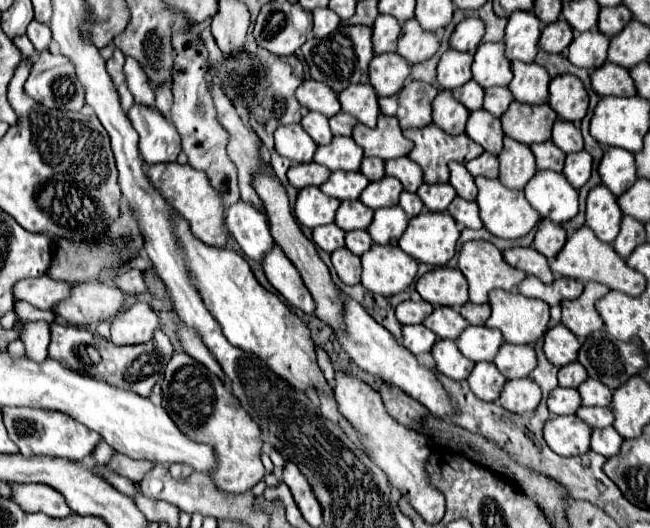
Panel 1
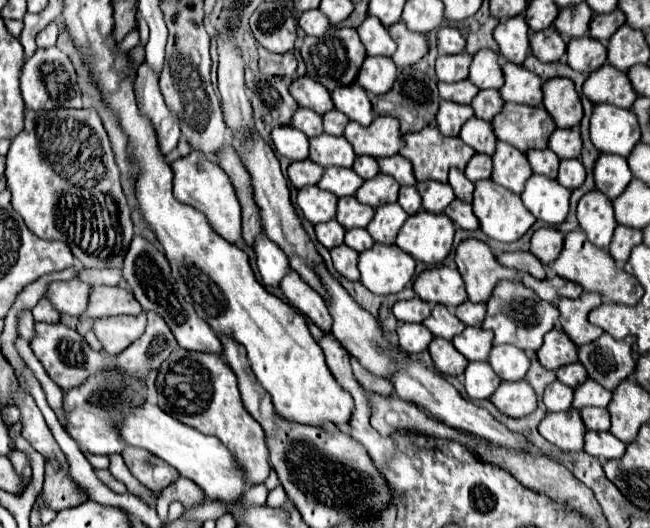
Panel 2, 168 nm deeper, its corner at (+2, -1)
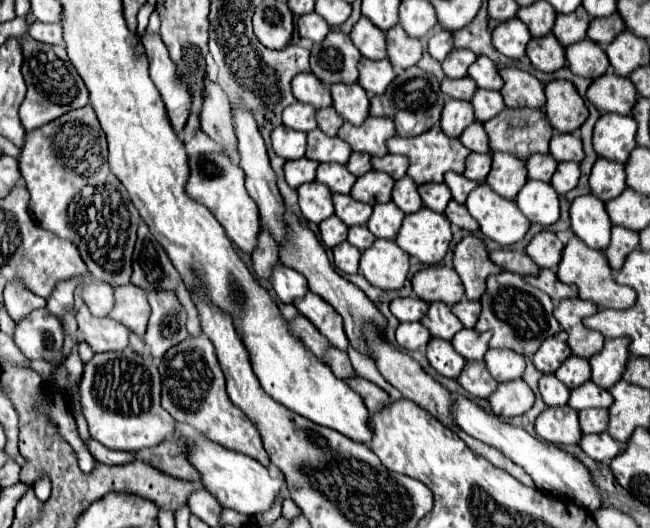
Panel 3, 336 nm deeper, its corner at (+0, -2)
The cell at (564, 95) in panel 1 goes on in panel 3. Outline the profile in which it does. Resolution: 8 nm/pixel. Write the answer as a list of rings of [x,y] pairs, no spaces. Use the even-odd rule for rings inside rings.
[[[550,81],[546,85],[546,117],[556,133],[572,133],[588,119],[584,99],[570,81]]]

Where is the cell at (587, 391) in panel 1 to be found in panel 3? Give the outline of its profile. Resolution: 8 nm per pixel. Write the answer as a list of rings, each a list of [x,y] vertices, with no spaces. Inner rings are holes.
[[[586,381],[584,385],[572,389],[568,405],[572,409],[576,409],[576,411],[590,409],[590,407],[604,407],[604,409],[608,409],[612,405],[612,401],[614,401],[614,397],[606,389],[600,389],[596,383]]]

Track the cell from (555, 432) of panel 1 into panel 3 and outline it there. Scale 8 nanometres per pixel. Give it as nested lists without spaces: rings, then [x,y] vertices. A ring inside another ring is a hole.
[[[548,407],[536,419],[536,433],[554,445],[576,445],[580,443],[582,431],[578,423],[578,411],[572,407]]]

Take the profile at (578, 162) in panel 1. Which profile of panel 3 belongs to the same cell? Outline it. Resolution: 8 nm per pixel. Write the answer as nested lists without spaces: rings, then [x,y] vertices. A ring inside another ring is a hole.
[[[568,161],[568,163],[558,165],[550,183],[562,195],[562,193],[568,193],[570,189],[574,189],[578,185],[578,179],[580,179],[580,165]]]

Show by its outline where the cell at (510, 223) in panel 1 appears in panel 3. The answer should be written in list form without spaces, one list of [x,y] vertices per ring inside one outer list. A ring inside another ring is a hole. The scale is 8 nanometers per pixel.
[[[480,183],[472,189],[466,207],[478,221],[480,231],[498,245],[512,245],[524,239],[530,229],[530,221],[520,213],[516,201],[500,197],[488,183]]]

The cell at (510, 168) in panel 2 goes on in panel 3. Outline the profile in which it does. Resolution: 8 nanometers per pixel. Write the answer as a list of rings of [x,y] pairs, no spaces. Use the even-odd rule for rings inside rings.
[[[494,153],[492,155],[492,171],[486,177],[486,183],[502,197],[516,199],[518,191],[528,181],[526,163],[510,153]]]

